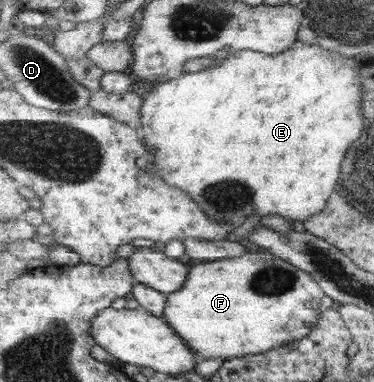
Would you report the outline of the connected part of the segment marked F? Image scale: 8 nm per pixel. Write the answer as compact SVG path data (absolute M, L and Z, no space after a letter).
M265 249L240 258L203 261L190 268L184 288L168 295L163 317L198 355L195 359L200 364L213 358L226 360L263 354L306 338L321 319L321 312L335 307L336 301L324 292L312 274Z

